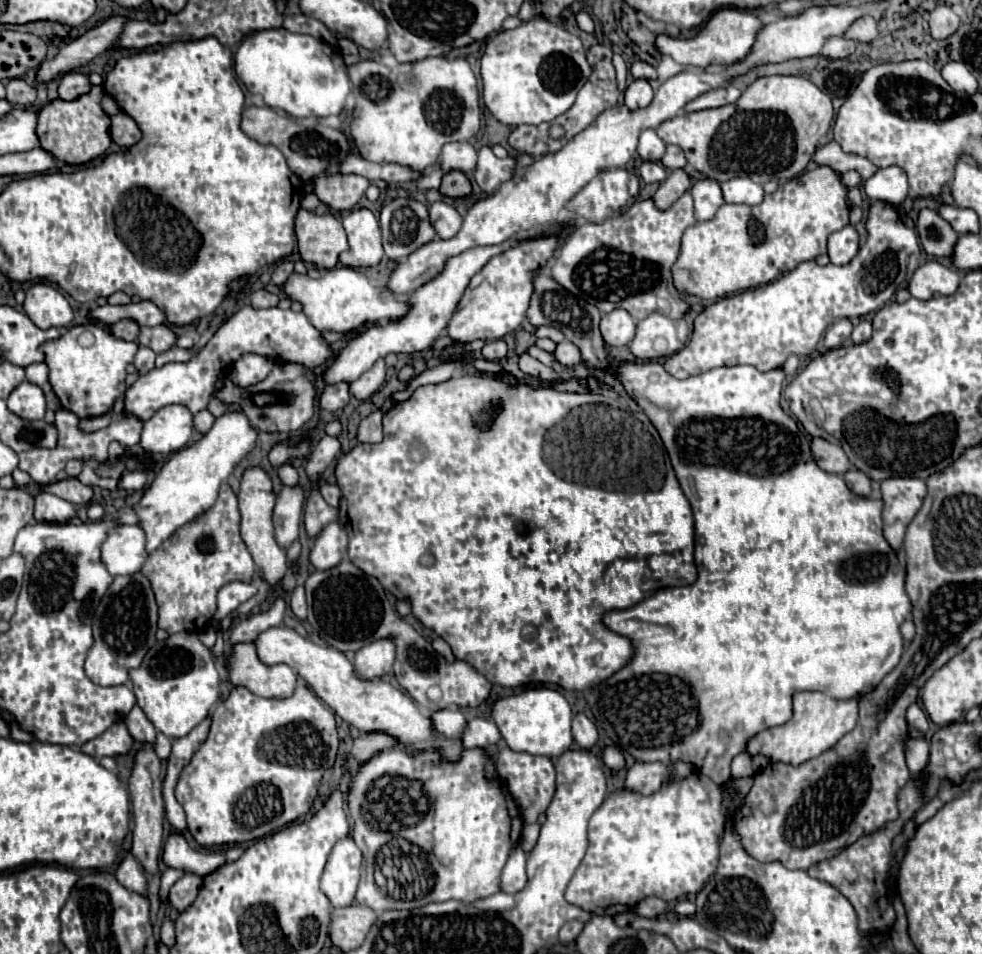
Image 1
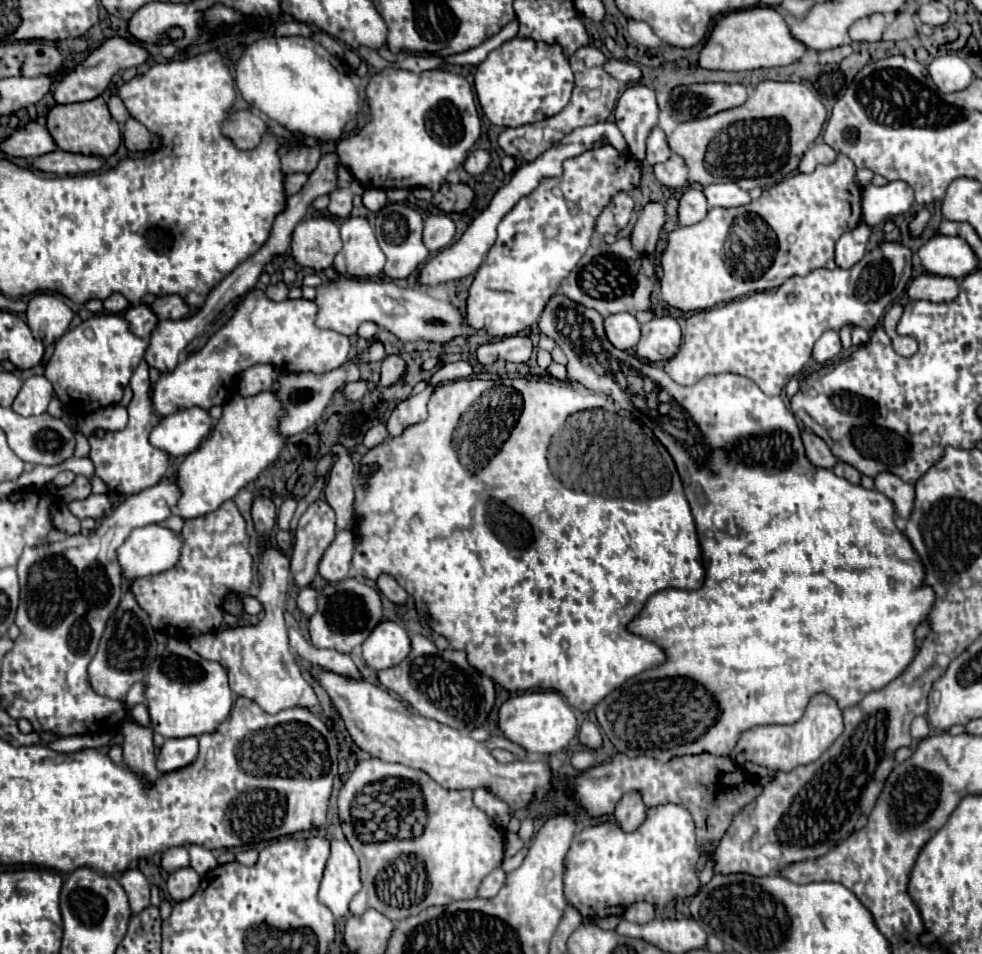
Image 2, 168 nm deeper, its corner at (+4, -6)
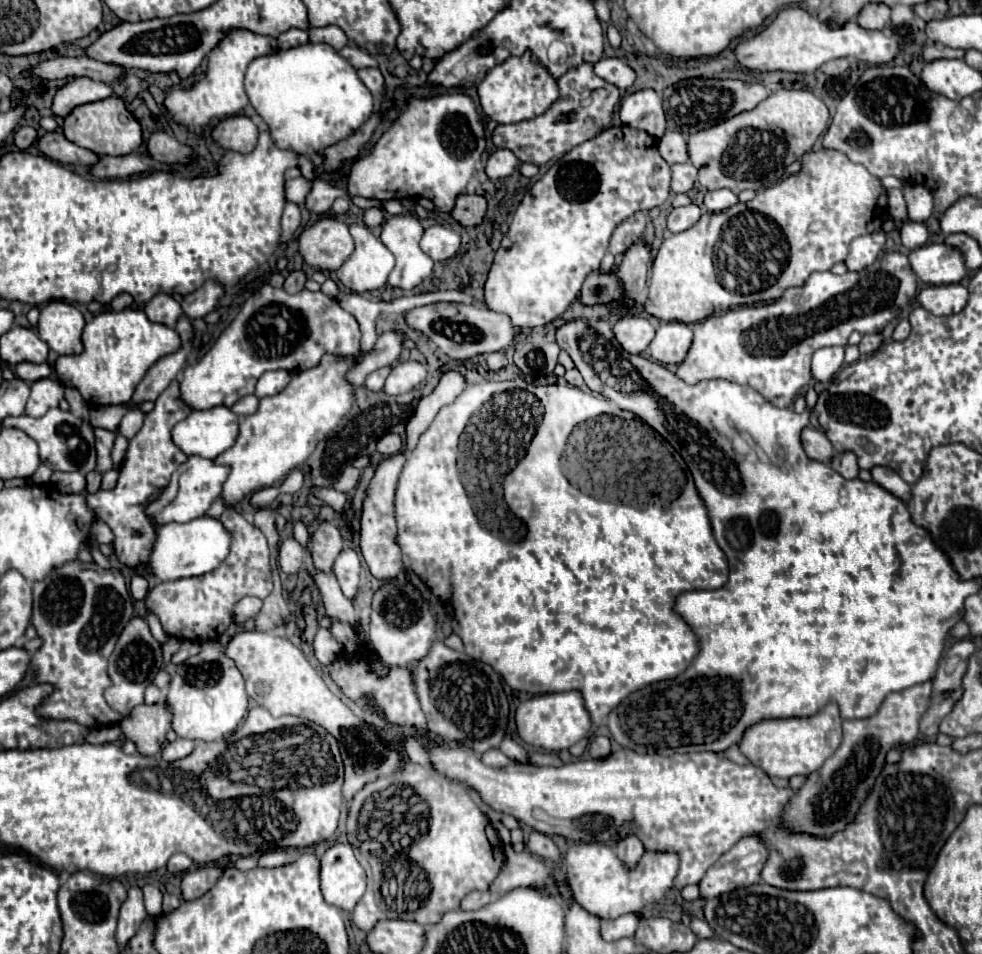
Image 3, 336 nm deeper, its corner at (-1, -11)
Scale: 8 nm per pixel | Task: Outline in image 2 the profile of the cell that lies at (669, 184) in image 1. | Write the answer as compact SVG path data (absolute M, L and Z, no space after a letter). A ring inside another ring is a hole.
M650 201L642 209L642 213L632 229L634 247L642 253L652 253L658 243L664 221L666 221L666 205L660 201Z

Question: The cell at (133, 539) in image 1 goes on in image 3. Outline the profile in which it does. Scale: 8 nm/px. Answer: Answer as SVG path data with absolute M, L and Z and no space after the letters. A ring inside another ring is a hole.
M199 516L185 524L169 522L157 530L155 550L149 558L149 568L163 582L189 578L189 576L201 576L215 570L227 558L229 546L231 546L231 532L223 528L223 522L219 518Z

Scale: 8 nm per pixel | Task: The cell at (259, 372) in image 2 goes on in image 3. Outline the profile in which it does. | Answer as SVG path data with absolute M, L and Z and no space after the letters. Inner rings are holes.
M271 370L271 372L265 372L259 382L257 382L257 388L255 388L255 396L263 398L263 396L273 396L273 394L279 394L289 382L291 382L291 372L287 370Z

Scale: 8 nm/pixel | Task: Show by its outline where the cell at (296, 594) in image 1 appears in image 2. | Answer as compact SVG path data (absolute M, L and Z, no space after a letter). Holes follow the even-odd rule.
M310 587L300 589L296 603L298 603L298 609L300 609L306 617L310 617L310 615L316 611L316 591L310 589Z

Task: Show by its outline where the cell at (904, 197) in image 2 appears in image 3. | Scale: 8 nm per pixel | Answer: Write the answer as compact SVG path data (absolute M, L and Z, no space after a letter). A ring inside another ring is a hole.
M907 184L903 194L905 194L905 200L907 200L909 220L925 222L933 212L933 196L931 196L931 192L921 184L915 184L915 186Z

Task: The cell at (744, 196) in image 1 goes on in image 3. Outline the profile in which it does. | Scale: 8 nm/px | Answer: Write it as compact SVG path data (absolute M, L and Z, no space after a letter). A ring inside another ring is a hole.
M723 188L723 190L711 190L705 194L705 208L709 212L721 212L721 210L727 210L731 206L735 206L739 200L737 200L737 194L733 194L731 190Z

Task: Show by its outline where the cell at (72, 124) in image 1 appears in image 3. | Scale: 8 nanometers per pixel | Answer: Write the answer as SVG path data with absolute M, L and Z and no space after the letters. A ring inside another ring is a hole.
M109 96L105 100L97 100L97 102L89 102L89 104L77 106L65 118L63 132L65 132L67 140L75 142L77 146L89 148L91 152L95 152L99 156L103 156L103 154L125 156L125 154L135 152L143 144L141 124L133 116L133 112L127 108L125 100L119 98L119 96Z

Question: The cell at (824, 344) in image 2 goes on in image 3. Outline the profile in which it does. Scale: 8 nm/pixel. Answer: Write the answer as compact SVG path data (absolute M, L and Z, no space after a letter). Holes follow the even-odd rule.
M843 346L821 348L813 354L811 374L817 382L829 382L843 366Z

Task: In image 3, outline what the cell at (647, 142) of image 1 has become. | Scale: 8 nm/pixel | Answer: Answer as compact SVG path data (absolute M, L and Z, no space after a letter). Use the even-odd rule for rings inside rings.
M665 132L665 136L659 140L659 152L669 164L689 162L687 140L679 132Z

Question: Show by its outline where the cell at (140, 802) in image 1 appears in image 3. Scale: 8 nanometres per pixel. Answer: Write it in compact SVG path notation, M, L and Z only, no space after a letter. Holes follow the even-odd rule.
M165 702L139 704L121 720L123 734L133 740L143 756L155 756L165 744L165 734L171 730L171 712Z

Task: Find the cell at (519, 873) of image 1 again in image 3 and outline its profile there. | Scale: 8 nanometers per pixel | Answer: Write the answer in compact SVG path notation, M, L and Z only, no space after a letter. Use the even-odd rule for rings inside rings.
M485 890L485 892L471 892L471 894L467 894L467 896L461 900L459 910L479 910L479 908L483 908L485 904L489 904L491 900L493 900L493 896L491 896L489 890Z

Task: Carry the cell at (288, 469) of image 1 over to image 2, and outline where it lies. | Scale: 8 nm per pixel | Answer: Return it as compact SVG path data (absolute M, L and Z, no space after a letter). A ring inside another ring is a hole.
M286 499L286 501L282 503L280 511L278 511L278 527L280 527L280 529L288 529L294 511L296 511L296 499Z

